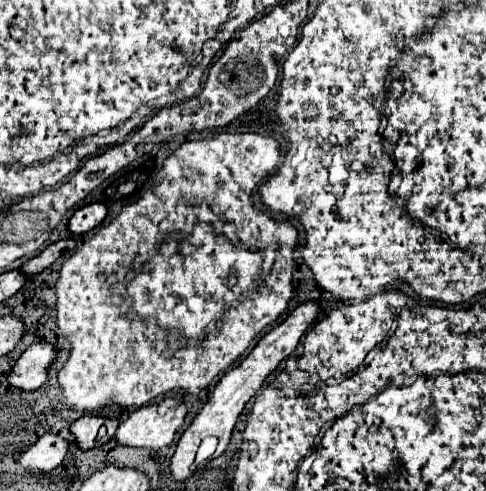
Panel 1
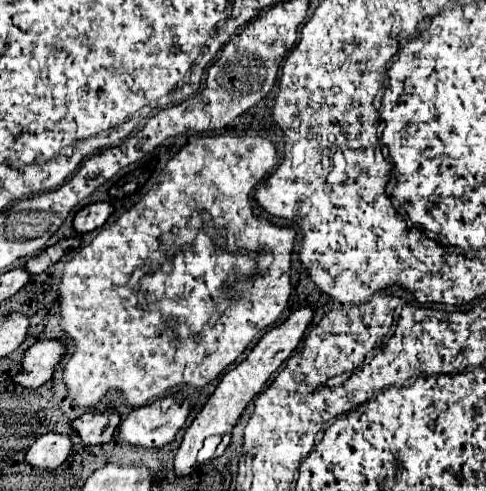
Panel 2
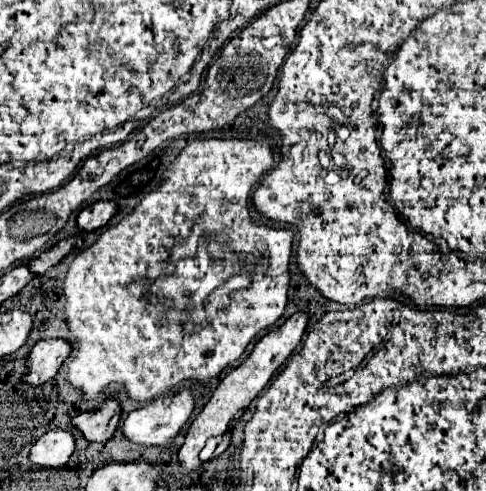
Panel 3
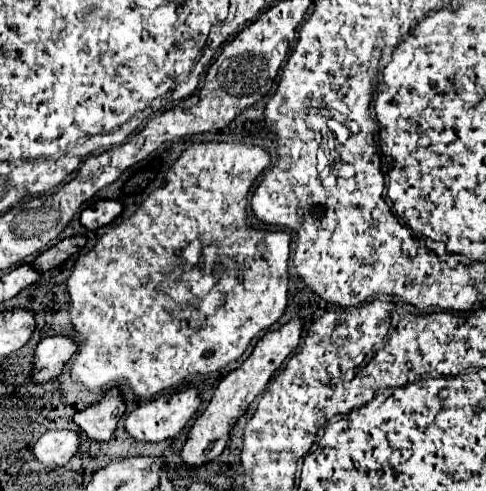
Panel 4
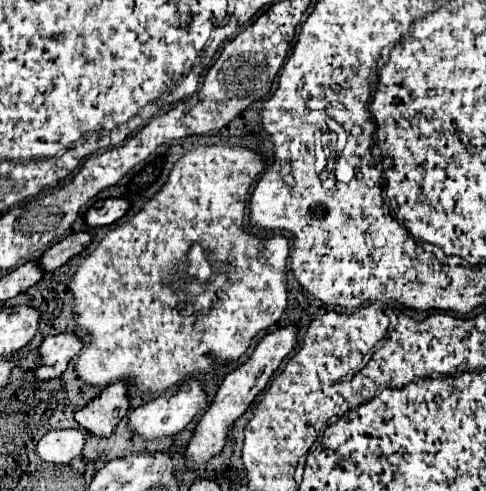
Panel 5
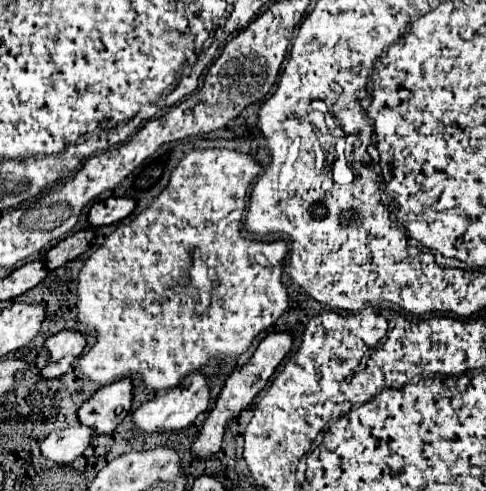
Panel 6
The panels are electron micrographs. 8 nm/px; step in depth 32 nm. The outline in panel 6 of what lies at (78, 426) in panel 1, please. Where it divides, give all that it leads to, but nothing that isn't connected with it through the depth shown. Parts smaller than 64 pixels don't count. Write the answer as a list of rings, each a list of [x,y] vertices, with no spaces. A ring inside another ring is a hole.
[[[116,380],[102,386],[78,410],[82,424],[92,426],[98,434],[110,434],[132,408],[132,380]]]

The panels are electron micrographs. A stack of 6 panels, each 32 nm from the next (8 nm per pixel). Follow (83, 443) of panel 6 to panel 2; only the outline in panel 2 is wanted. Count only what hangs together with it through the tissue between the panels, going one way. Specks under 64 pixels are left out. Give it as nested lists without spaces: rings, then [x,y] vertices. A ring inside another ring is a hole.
[[[48,432],[40,436],[26,454],[26,462],[34,468],[54,470],[66,462],[72,452],[72,440],[68,434]]]

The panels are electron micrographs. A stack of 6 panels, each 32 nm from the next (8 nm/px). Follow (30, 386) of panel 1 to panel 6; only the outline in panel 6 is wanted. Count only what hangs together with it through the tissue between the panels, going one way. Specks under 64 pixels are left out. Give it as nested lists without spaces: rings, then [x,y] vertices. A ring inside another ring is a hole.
[[[62,330],[46,340],[46,350],[50,352],[50,362],[42,370],[44,378],[56,378],[68,372],[72,362],[86,348],[86,336],[78,330]]]

